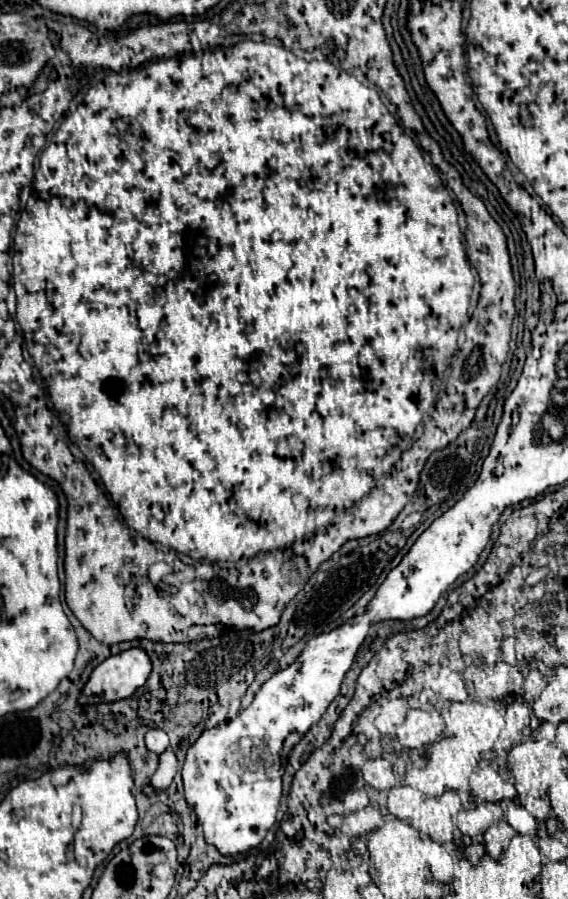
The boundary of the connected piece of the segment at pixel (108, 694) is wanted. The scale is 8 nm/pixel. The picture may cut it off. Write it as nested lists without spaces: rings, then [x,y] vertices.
[[[129,648],[101,662],[85,684],[79,702],[115,702],[129,698],[151,674],[151,658],[143,648]]]

